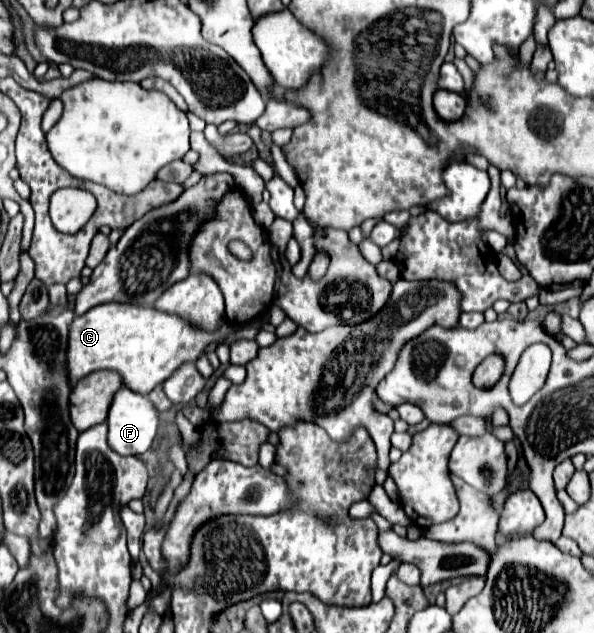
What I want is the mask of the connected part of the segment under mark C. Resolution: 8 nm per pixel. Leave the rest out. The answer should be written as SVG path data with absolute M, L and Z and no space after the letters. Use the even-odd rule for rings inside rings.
M101 304L87 314L73 318L69 326L67 368L69 382L85 378L97 370L113 370L121 376L123 386L137 390L137 394L149 394L155 386L163 384L183 362L195 362L205 346L221 342L231 332L229 324L223 324L217 332L207 334L195 328L187 320L163 314L151 306L125 306L125 304Z

